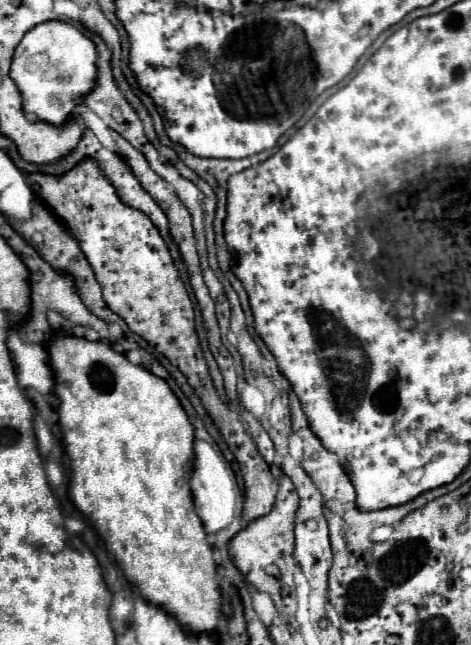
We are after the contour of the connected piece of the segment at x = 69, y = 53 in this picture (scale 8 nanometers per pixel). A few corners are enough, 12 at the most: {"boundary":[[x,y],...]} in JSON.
{"boundary":[[68,22],[28,30],[10,78],[22,110],[62,126],[94,90],[98,52]]}

